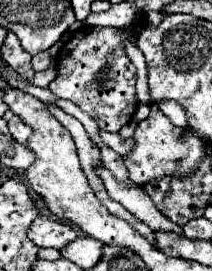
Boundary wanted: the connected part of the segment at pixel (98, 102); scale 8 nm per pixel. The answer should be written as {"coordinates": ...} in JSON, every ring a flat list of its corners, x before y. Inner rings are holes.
{"coordinates":[[81,27,79,33,73,33,57,55,57,71,57,79,49,83,51,93,79,105,97,119,103,131,119,133,119,129,133,119,139,103,135,91,135,65,127,57,115,27]]}

